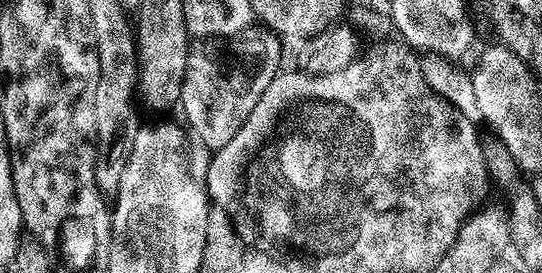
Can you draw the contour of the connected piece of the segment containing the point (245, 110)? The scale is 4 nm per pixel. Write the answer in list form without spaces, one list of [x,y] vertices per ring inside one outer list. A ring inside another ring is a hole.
[[[249,26],[233,36],[211,42],[198,38],[189,45],[184,66],[180,109],[186,115],[194,136],[209,150],[228,144],[244,126],[244,118],[252,114],[252,106],[260,102],[260,94],[268,90],[268,82],[278,75],[282,60],[280,37],[265,26]]]

